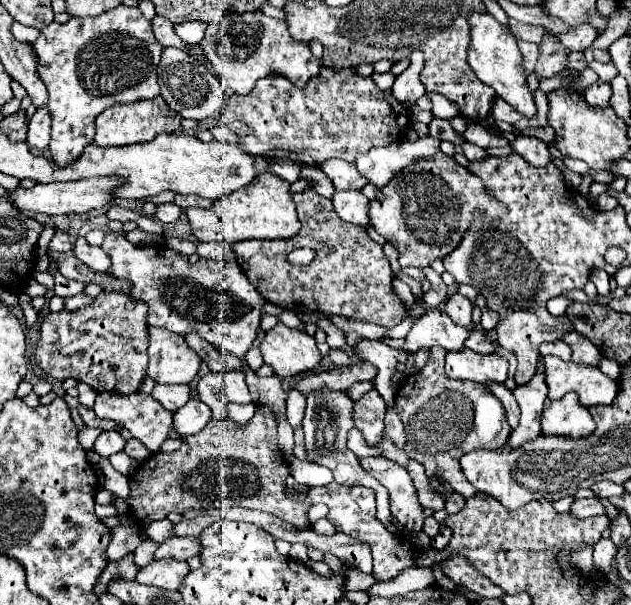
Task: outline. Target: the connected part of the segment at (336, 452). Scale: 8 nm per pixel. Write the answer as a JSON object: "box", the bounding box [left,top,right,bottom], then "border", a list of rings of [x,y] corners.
{"box":[303,390,429,548],"border":[[[315,390],[313,394],[307,396],[307,410],[305,410],[305,418],[303,418],[303,430],[307,432],[307,450],[309,450],[309,460],[321,466],[327,466],[333,474],[335,480],[345,484],[345,486],[353,486],[353,484],[361,484],[361,486],[369,486],[375,490],[377,494],[377,518],[385,524],[385,528],[389,528],[395,534],[403,534],[403,536],[411,536],[415,538],[413,542],[419,548],[427,548],[427,540],[429,536],[425,532],[421,534],[413,534],[411,530],[403,528],[393,514],[389,512],[389,500],[387,500],[387,490],[369,474],[365,474],[365,470],[359,464],[359,458],[347,448],[347,432],[355,426],[353,422],[353,400],[349,398],[347,392],[343,390]]]}

